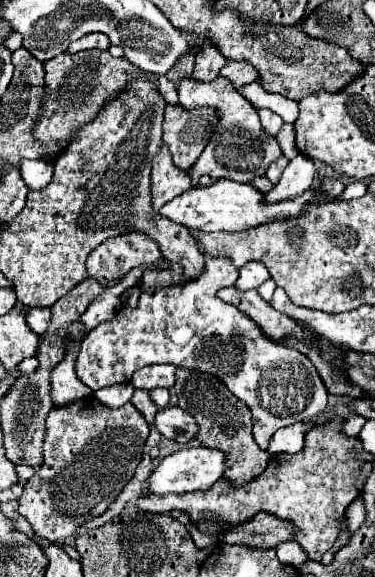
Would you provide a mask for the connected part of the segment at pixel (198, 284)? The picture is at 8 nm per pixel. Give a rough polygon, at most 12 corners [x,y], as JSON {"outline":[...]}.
{"outline":[[207,258],[89,330],[91,390],[175,364],[219,378],[255,442],[327,406],[299,350],[215,294],[239,269]]}

